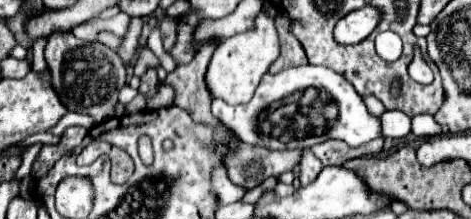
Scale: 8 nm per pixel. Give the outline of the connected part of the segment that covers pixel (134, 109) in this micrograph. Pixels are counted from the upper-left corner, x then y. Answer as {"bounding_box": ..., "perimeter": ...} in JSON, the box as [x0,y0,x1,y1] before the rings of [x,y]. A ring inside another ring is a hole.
{"bounding_box":[125,93,146,114],"perimeter":[[[138,93],[138,95],[127,105],[125,105],[125,114],[135,114],[146,110],[146,96]]]}

